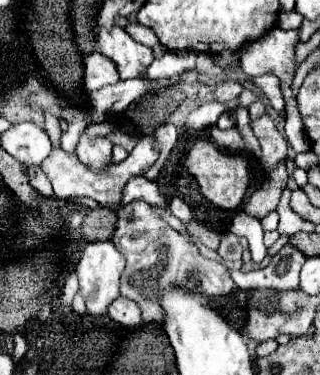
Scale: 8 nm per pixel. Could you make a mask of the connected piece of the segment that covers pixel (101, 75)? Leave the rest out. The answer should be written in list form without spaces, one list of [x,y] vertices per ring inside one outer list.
[[[93,51],[83,59],[85,65],[85,77],[83,77],[83,87],[87,91],[101,89],[105,85],[115,85],[119,81],[119,71],[117,65],[109,59],[103,57],[103,53]]]

